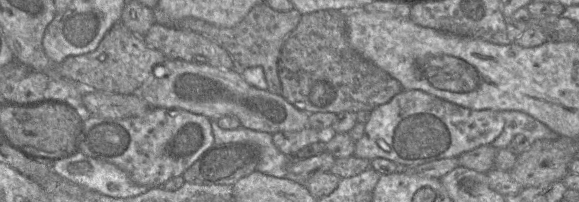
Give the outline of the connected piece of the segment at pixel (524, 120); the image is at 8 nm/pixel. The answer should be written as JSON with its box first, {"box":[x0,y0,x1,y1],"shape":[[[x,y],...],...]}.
{"box":[491,110,561,149],"shape":[[[513,110],[501,112],[505,126],[501,134],[491,143],[496,149],[507,148],[512,139],[522,134],[531,142],[537,140],[557,140],[561,136],[532,116]]]}

